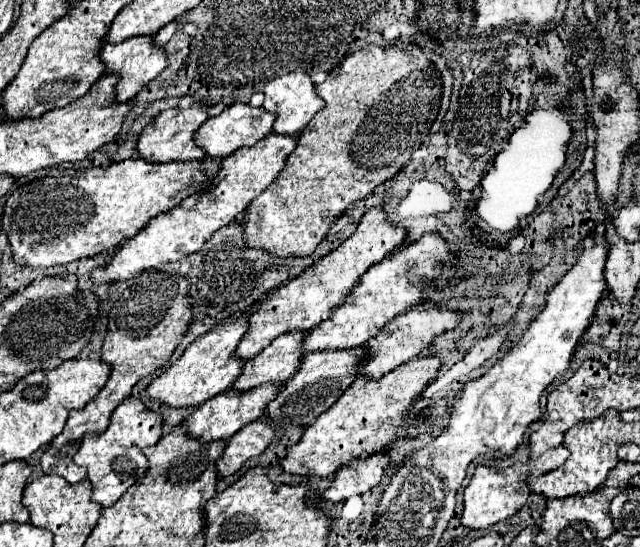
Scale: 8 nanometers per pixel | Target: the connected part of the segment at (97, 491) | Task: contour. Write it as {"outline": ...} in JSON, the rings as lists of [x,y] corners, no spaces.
{"outline":[[[127,397],[111,415],[109,427],[101,435],[87,435],[81,441],[73,461],[87,469],[93,495],[101,507],[111,507],[139,477],[147,471],[143,447],[151,447],[161,439],[161,417],[147,411],[135,397]]]}

